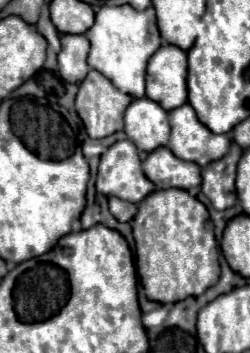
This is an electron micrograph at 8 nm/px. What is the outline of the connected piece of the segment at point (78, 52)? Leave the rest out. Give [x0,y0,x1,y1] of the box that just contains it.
[58,34,90,82]

